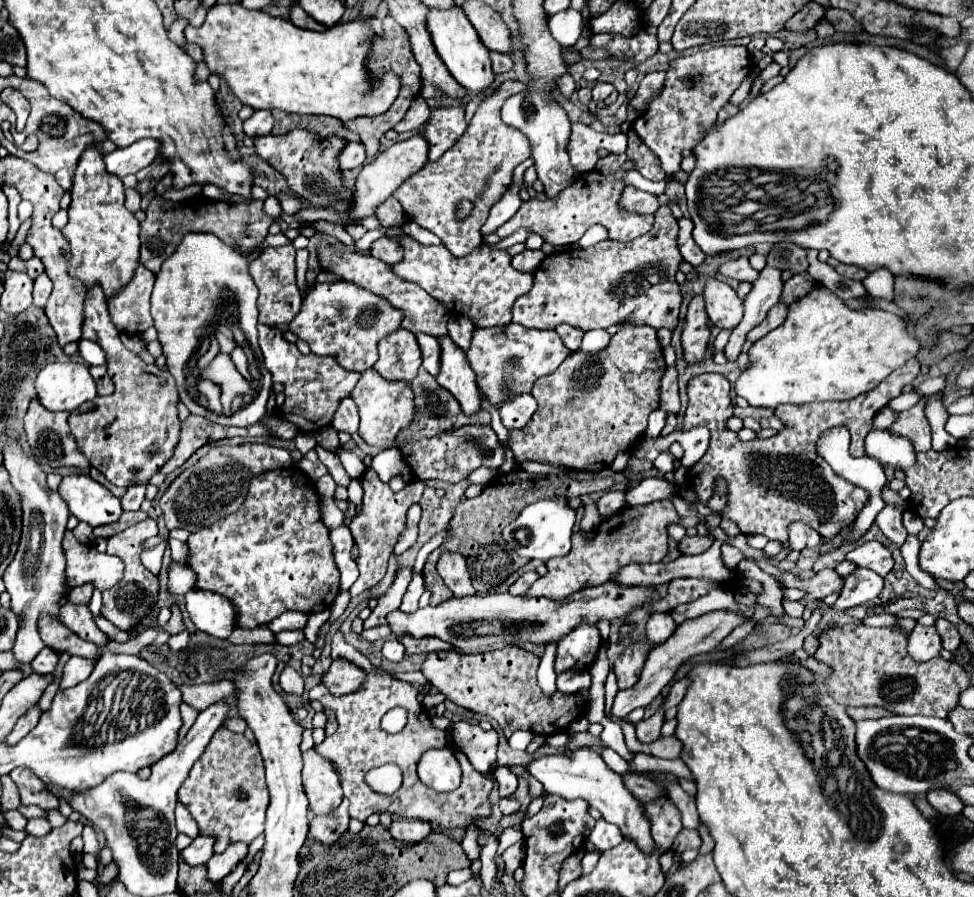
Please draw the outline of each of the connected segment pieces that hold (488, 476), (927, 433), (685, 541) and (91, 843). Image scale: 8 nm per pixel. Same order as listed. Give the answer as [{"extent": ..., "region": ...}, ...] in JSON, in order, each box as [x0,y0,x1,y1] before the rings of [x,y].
[{"extent":[468,468,498,484],"region":[[[478,468],[468,476],[468,480],[472,484],[490,484],[498,476],[498,472],[498,468]]]},{"extent":[888,398,932,452],"region":[[[920,398],[920,402],[900,414],[896,414],[896,420],[888,426],[888,432],[896,434],[896,436],[904,436],[912,442],[916,452],[928,452],[932,446],[932,430],[930,424],[926,420],[924,414],[924,398]]]},{"extent":[678,536,714,554],"region":[[[686,536],[678,544],[680,554],[702,554],[702,550],[708,550],[712,546],[714,538],[712,536]]]},{"extent":[84,826,98,856],"region":[[[92,826],[84,828],[84,852],[90,852],[94,856],[98,852],[98,840],[96,840],[96,832]]]}]

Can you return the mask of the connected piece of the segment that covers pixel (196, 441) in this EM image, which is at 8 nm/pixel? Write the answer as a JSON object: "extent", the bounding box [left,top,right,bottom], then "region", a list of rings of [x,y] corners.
{"extent":[160,414,276,474],"region":[[[190,414],[182,422],[182,434],[180,434],[180,442],[174,450],[174,458],[170,458],[170,462],[166,462],[166,466],[160,472],[170,474],[178,466],[182,466],[204,444],[216,442],[216,440],[222,440],[222,438],[232,438],[232,436],[276,438],[276,434],[272,434],[266,426],[262,426],[262,422],[254,424],[254,426],[248,426],[248,428],[232,428],[232,426],[218,426],[218,424],[210,422],[208,418]]]}

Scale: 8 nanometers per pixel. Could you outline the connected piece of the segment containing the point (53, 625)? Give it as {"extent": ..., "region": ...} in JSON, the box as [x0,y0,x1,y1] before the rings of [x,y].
{"extent":[38,614,98,660],"region":[[[40,614],[38,616],[38,632],[46,646],[56,650],[58,654],[68,652],[70,656],[82,656],[88,660],[98,660],[98,646],[94,642],[86,642],[78,638],[72,630],[68,630],[56,616]]]}

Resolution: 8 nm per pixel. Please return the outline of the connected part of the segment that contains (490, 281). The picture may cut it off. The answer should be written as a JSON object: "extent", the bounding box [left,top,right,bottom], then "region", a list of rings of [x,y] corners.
{"extent":[392,234,534,328],"region":[[[406,234],[400,238],[400,246],[404,248],[404,257],[402,262],[392,266],[393,272],[408,282],[422,286],[450,312],[472,318],[478,328],[510,324],[510,308],[514,300],[526,294],[534,284],[532,274],[512,268],[512,256],[506,250],[496,250],[488,244],[476,246],[462,258],[450,254],[444,246],[424,246]]]}

